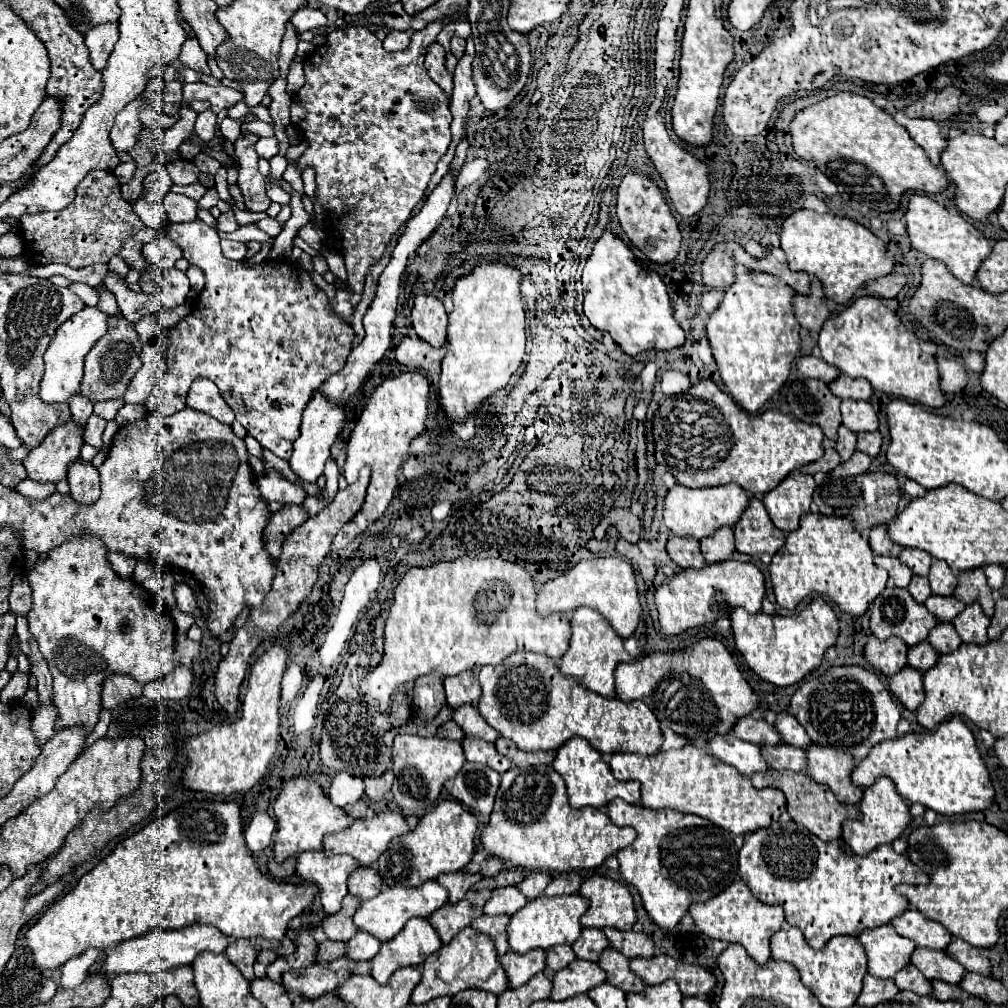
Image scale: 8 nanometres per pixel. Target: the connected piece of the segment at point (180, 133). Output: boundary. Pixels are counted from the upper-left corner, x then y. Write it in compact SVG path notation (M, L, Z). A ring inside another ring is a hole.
M182 106L180 108L180 122L176 122L164 136L162 144L160 144L160 152L170 156L174 152L178 152L178 146L188 138L192 136L194 132L194 122L196 122L196 116L198 112L194 112L190 106Z

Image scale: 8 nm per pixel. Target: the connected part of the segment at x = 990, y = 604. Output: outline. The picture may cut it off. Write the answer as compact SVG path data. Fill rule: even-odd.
M968 570L964 574L958 574L958 588L954 592L954 596L964 602L964 604L972 604L978 602L984 610L984 614L988 618L992 618L994 614L994 600L992 600L992 588L986 582L986 574L984 570Z

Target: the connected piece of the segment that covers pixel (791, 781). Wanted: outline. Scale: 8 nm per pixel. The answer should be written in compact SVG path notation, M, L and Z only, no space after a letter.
M768 770L768 772L756 772L752 776L752 784L756 788L778 788L784 792L786 796L786 810L788 814L802 826L806 826L812 834L816 834L820 840L824 842L830 842L830 840L836 840L840 838L840 830L842 830L842 824L844 820L848 818L848 812L846 812L846 806L840 804L836 800L836 796L832 794L832 790L824 784L818 784L814 782L812 778L808 778L806 772L776 772L776 770Z

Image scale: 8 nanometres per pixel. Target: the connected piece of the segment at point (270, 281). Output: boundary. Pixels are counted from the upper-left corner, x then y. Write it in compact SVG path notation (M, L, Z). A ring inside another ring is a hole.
M202 220L170 224L166 234L182 246L184 258L204 272L206 286L198 294L194 312L168 332L168 374L162 382L164 394L160 398L158 412L164 416L180 412L190 384L196 378L208 378L218 386L222 398L234 410L236 420L246 428L246 432L254 440L258 440L262 448L268 448L282 460L288 460L292 456L292 444L300 434L302 410L306 408L318 386L328 376L344 368L354 338L350 324L328 310L326 294L312 282L312 276L308 272L294 266L292 262L264 261L246 266L244 262L226 260L220 254L216 230L206 226Z

